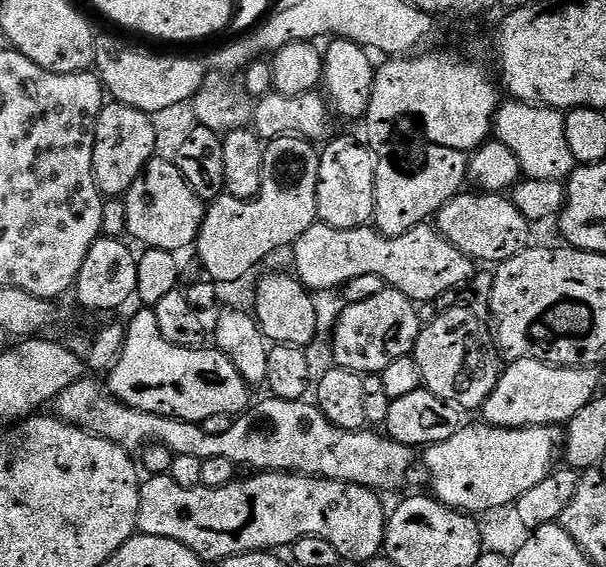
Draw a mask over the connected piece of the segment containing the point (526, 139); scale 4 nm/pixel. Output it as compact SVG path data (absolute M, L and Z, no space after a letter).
M514 99L500 104L493 122L493 133L500 143L509 147L517 159L520 170L527 177L546 181L566 182L577 167L573 151L569 151L569 139L565 139L564 114L558 109L549 109Z

